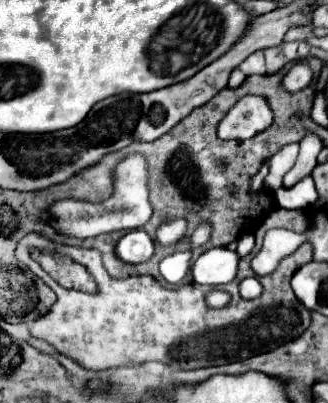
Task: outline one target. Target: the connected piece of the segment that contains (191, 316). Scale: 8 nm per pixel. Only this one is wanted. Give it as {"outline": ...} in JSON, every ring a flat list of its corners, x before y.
{"outline":[[275,208,273,212,269,212,261,222,261,226,255,230,255,250,239,262,239,272,235,280,231,284,219,286,219,290,227,290,231,294,231,302,219,310,205,306,203,296,205,292,211,290,211,286,187,284,171,290,159,284,159,280,151,276,129,276,127,280,111,280,111,276,101,264,101,252,83,246,55,246,55,250,67,252,79,264,87,264,87,270,95,278,99,292,85,294,85,292,65,290,63,286,55,284,55,280,51,280,51,276,47,276,47,272,29,256,27,252,29,244,39,244,45,250,53,250,53,244,49,248,47,244,49,240,43,234,31,232,19,242,17,258,23,264,27,264,29,270,35,272,41,280,45,280,45,284,57,294,57,302,51,306,51,310,45,316,41,316,29,326,29,332,33,338,41,338,49,342,57,352,75,360,79,366,87,370,107,370,115,366,141,364,151,360,181,370,193,370,205,366,223,366,229,362,247,360,263,352,271,352,277,346,301,336,311,322,309,310,295,298,289,286,291,276,303,264,311,262,311,246,301,244,291,256,279,262,275,272,267,276,257,276,259,282,263,284,263,296,255,300,243,300,239,296,237,286,241,278,249,274,251,260,261,250,263,236,269,228,287,228,287,230,303,232,307,226,309,226,309,218,305,210]]}

